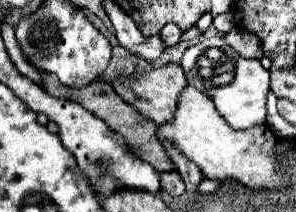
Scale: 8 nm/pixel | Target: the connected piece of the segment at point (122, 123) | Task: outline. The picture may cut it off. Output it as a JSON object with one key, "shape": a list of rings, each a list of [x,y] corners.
{"shape":[[[43,73],[43,79],[45,79],[45,89],[47,89],[49,95],[59,97],[59,99],[75,101],[75,103],[83,105],[85,109],[89,109],[95,117],[103,119],[115,133],[121,133],[129,141],[129,149],[133,149],[133,153],[137,157],[141,157],[143,161],[151,163],[159,173],[175,171],[175,165],[169,161],[163,145],[157,141],[157,125],[153,121],[149,121],[147,117],[143,117],[133,105],[129,105],[121,97],[117,97],[115,89],[109,83],[95,81],[95,83],[89,83],[85,89],[69,89],[69,87],[61,85],[61,81],[57,81],[57,77],[53,77],[51,73]]]}

